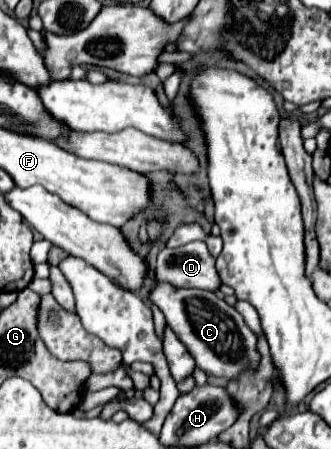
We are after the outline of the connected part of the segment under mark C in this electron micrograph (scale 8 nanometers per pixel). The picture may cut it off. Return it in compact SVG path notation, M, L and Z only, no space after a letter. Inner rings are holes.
M155 282L149 298L153 304L159 306L159 310L165 314L167 326L177 334L177 338L181 338L181 342L195 358L197 366L207 374L229 380L235 378L241 370L257 366L257 336L249 330L249 326L245 326L243 316L215 292L173 288Z

